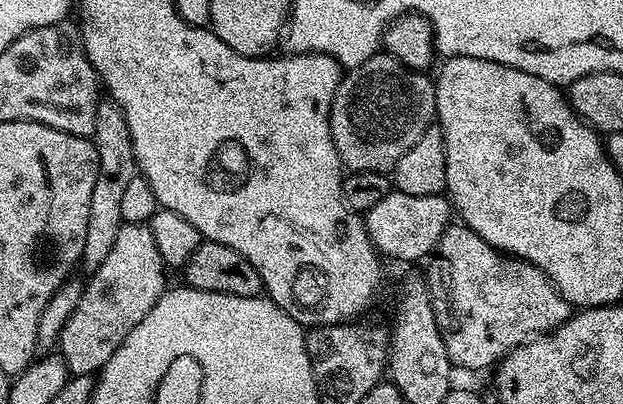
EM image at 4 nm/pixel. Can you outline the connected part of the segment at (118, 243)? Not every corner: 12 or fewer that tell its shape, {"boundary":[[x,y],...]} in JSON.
{"boundary":[[124,223],[59,336],[95,375],[153,311],[168,270],[150,224]]}

